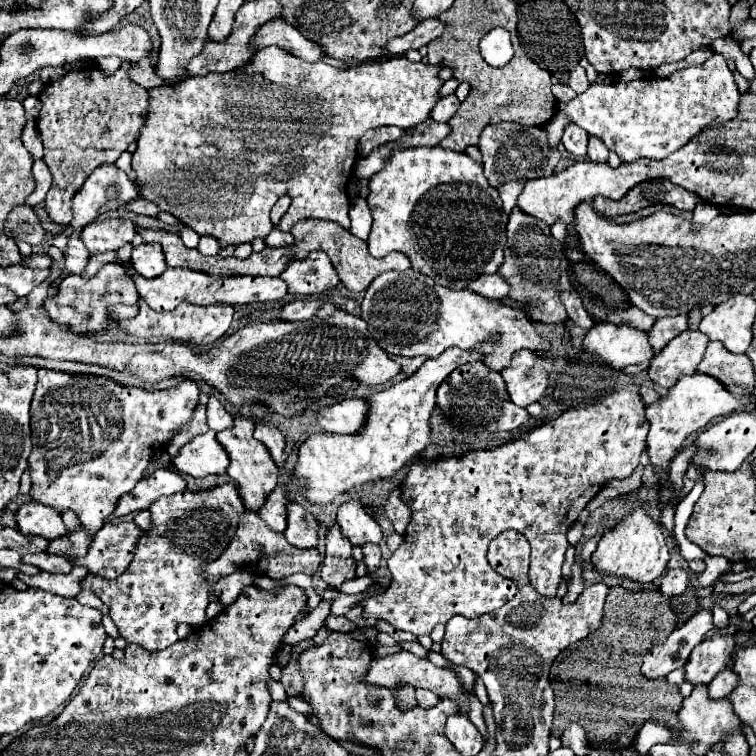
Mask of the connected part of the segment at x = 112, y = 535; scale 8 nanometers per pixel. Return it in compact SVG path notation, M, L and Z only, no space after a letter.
M134 521L106 523L94 537L88 555L82 559L74 559L74 565L86 567L90 573L114 579L122 575L132 555L136 553L136 541L140 539L142 529Z

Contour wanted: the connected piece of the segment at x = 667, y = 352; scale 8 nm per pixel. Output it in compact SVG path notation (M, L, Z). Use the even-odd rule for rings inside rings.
M700 331L680 333L650 361L648 377L656 385L670 389L682 375L696 373L706 345L708 337L704 337Z

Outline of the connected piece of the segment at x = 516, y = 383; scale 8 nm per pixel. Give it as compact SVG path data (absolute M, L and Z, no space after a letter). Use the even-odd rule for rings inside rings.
M516 353L512 357L512 365L502 373L510 401L514 401L518 407L536 403L546 391L552 365L554 363L550 359L542 359L538 353Z

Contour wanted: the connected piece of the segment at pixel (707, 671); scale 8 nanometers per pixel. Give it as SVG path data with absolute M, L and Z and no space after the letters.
M716 633L706 637L696 649L692 649L688 663L684 665L684 681L696 685L708 685L716 673L728 667L732 653L736 651L734 635Z

